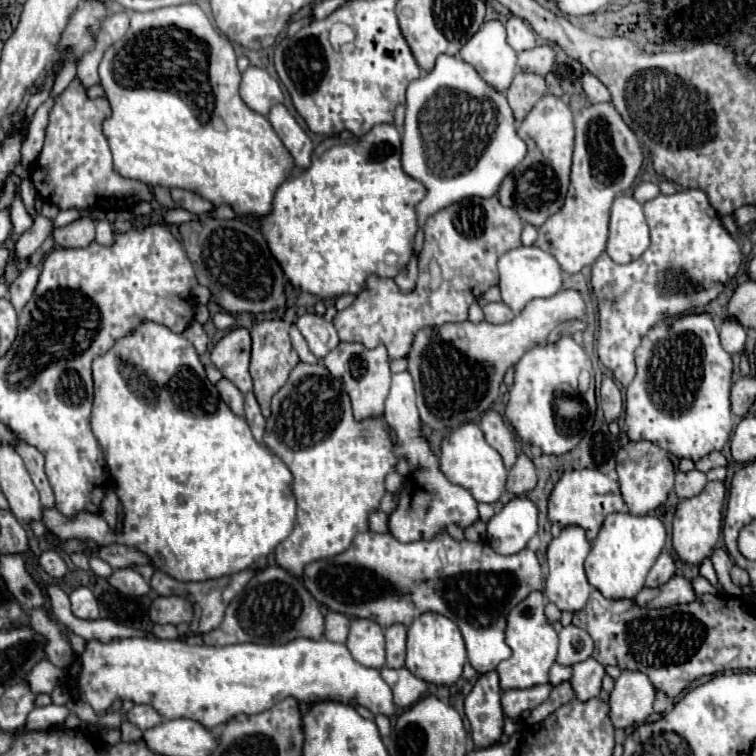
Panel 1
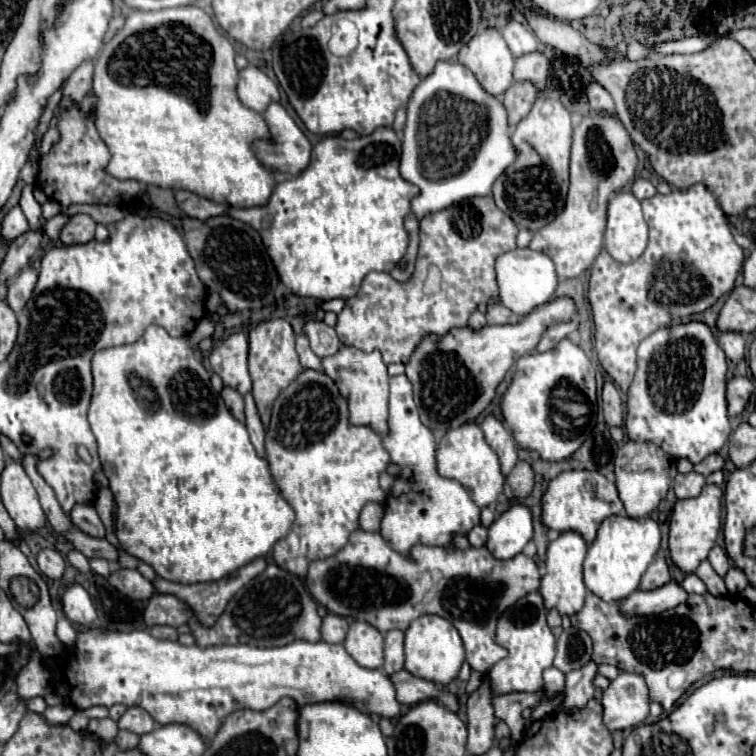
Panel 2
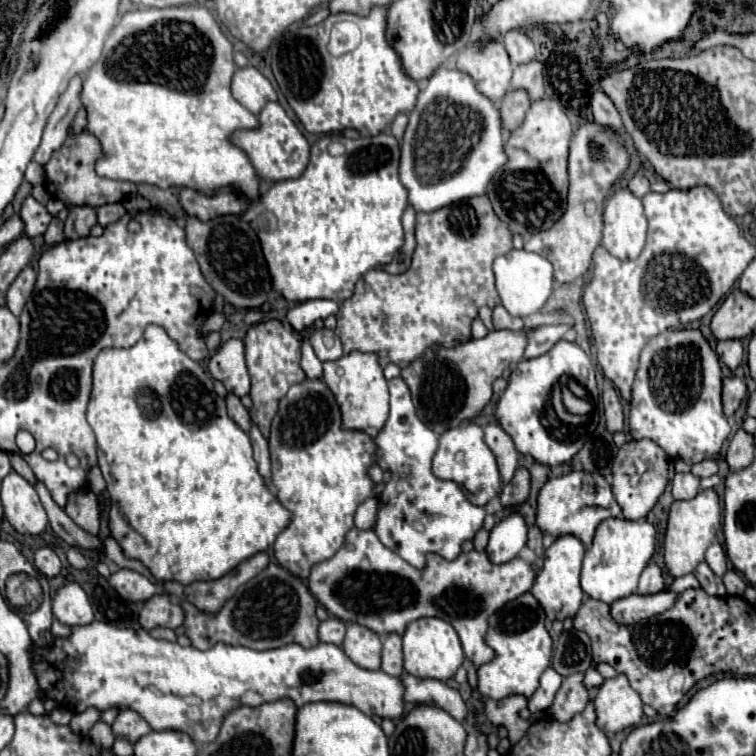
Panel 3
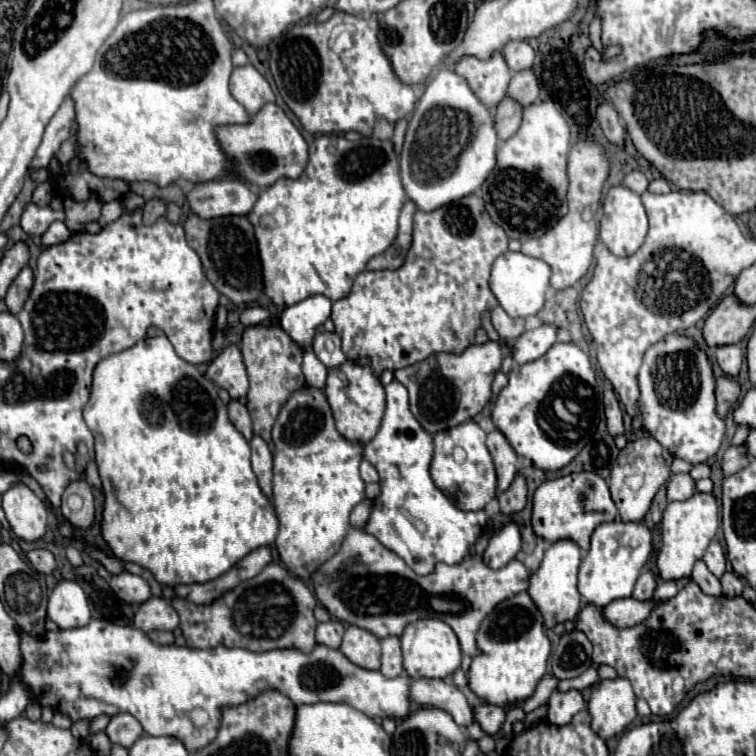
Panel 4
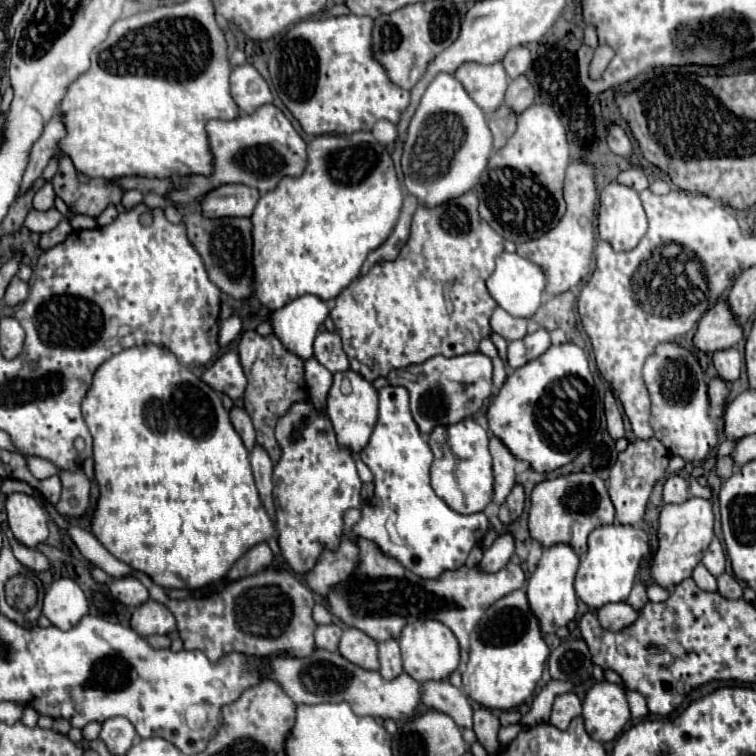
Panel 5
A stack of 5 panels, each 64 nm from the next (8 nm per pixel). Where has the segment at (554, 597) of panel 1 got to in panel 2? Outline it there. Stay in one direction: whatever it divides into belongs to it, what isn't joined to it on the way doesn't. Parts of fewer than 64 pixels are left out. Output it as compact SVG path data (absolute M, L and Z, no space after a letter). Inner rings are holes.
M562 532L554 542L548 544L546 552L546 574L540 580L540 594L548 610L558 610L560 616L576 614L586 598L586 586L582 582L582 562L586 556L586 542L576 532Z

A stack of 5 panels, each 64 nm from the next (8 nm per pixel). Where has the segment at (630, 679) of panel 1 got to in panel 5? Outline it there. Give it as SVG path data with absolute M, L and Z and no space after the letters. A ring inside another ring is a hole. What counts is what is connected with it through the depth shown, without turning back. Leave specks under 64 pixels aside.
M606 680L596 682L584 696L582 718L588 736L598 742L614 740L630 720L624 688Z

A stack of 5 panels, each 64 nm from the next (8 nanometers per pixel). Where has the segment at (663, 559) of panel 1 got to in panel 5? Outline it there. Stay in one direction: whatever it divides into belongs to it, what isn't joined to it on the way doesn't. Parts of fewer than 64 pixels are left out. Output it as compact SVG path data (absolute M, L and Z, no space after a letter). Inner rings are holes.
M638 582L638 584L632 588L630 596L626 598L626 604L630 604L634 610L640 610L646 602L648 602L648 598L646 598L646 586L644 586L642 582Z

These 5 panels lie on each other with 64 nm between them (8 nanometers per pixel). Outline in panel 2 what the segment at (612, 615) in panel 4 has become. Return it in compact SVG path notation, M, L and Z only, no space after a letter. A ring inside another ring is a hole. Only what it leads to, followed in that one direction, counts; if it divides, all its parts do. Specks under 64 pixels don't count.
M668 582L652 592L644 590L632 592L628 598L618 602L618 608L624 616L648 616L676 608L676 604L682 604L686 598L688 594L684 594L678 582Z

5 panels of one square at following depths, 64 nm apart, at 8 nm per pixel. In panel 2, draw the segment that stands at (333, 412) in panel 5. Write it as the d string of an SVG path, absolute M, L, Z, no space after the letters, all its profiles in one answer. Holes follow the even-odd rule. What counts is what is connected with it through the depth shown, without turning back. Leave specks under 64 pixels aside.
M340 348L336 356L328 356L322 360L326 374L336 382L342 398L348 402L350 424L354 426L370 426L374 432L384 436L388 432L388 372L386 364L378 350L366 354L358 348Z

